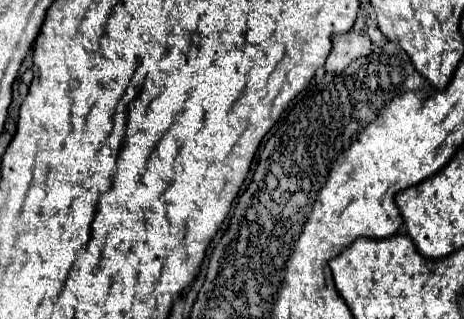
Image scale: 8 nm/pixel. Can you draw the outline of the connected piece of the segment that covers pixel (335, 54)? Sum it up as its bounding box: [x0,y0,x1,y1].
[326,31,370,71]

